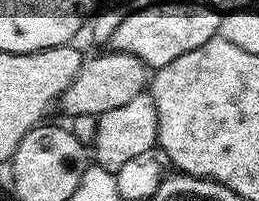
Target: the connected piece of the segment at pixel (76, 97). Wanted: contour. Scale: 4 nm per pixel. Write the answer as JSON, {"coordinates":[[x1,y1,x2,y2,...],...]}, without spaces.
{"coordinates":[[111,50,92,54,85,59,78,70,78,78,61,94,58,101,59,111,64,111,68,118,78,114,90,114,97,117,106,114,106,110,115,110,126,102,132,101,137,94,142,94,150,84,150,70,134,54,122,54]]}

